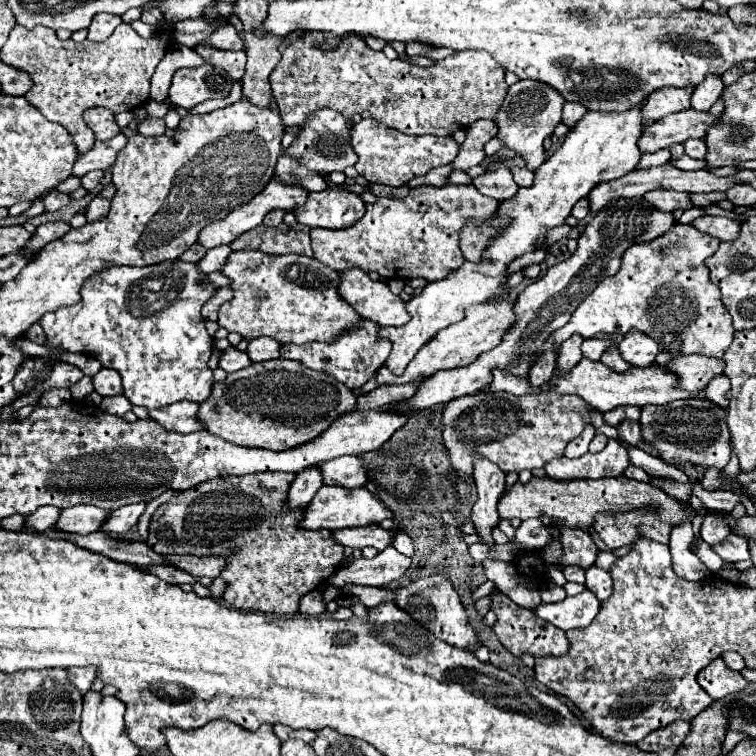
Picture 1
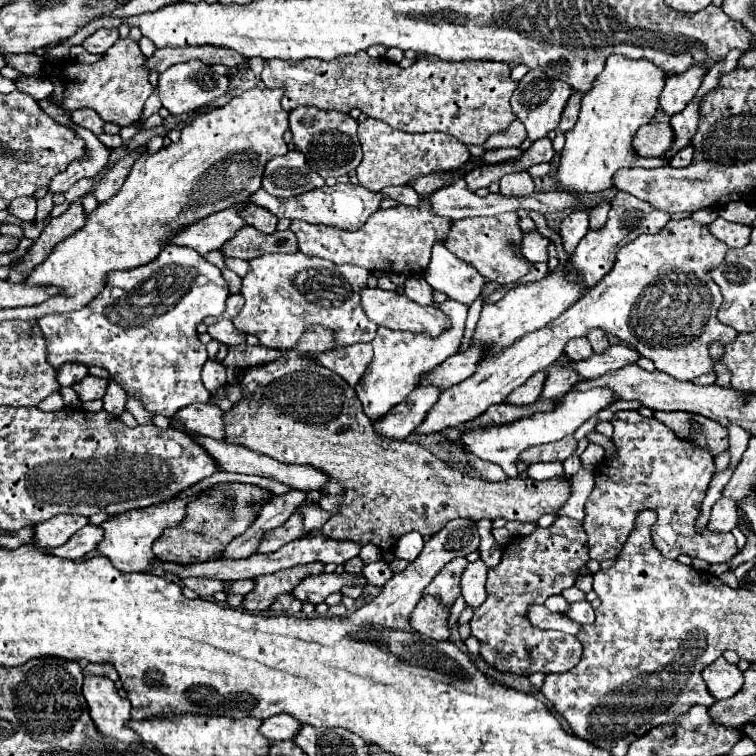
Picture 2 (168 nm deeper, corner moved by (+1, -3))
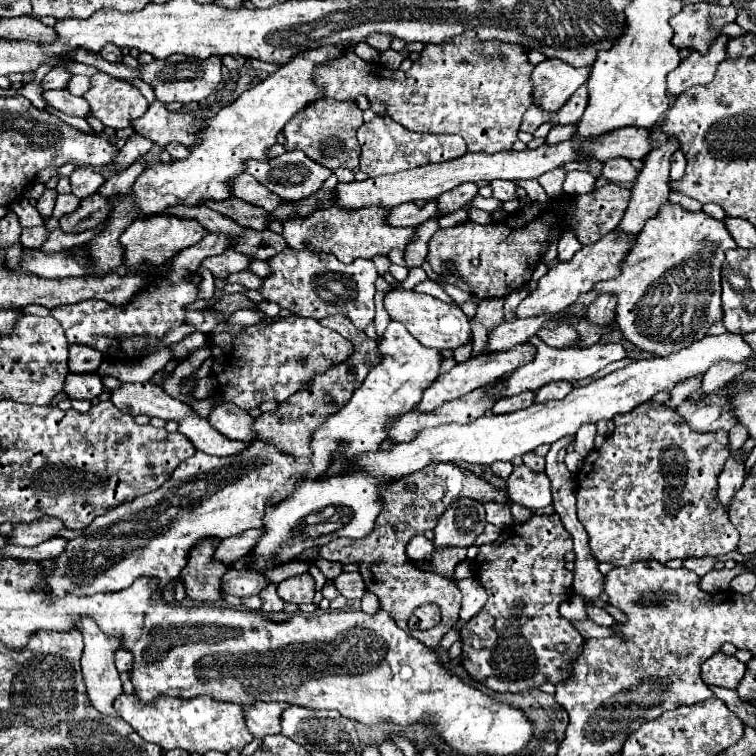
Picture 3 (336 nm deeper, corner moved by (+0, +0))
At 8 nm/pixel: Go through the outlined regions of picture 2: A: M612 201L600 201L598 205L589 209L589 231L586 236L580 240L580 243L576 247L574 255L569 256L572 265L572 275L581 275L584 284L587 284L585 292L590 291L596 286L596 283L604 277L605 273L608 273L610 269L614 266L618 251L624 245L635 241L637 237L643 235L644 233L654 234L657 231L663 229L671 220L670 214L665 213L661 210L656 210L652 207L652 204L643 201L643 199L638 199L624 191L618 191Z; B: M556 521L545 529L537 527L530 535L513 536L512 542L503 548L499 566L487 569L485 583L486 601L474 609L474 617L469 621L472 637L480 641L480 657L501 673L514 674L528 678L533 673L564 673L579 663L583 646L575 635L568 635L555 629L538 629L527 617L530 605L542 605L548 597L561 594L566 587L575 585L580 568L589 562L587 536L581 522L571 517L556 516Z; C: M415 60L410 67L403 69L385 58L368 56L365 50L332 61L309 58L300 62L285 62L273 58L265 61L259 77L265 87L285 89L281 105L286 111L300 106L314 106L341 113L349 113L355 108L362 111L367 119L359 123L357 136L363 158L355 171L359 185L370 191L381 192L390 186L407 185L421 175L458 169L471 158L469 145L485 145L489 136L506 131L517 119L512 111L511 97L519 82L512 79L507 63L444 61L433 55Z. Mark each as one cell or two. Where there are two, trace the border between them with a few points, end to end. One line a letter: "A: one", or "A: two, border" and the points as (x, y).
A: two, border (611, 202), (607, 221), (597, 230), (589, 230)
B: one
C: two, border (367, 118), (376, 118), (393, 128), (409, 132), (446, 132), (467, 146)

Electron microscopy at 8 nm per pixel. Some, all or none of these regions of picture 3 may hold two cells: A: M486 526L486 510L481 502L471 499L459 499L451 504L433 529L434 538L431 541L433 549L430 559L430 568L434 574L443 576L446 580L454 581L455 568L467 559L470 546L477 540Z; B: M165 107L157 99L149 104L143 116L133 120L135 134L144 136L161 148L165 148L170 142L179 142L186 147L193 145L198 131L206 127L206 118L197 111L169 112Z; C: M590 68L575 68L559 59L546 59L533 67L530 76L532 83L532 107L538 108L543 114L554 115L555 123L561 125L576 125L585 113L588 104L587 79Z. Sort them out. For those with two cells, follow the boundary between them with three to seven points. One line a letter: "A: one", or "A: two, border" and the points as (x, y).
A: two, border (467, 549), (460, 546), (445, 547), (432, 554)
B: one
C: two, border (585, 84), (583, 83), (562, 104), (555, 115)

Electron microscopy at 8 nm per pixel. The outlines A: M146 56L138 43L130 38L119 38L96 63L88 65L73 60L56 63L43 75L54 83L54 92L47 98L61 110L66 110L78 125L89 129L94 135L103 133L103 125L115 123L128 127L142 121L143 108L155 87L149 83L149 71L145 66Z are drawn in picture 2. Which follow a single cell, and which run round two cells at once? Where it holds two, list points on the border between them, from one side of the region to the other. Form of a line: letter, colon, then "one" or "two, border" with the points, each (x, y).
A: two, border (70, 115), (76, 108), (87, 107), (91, 108), (105, 121)

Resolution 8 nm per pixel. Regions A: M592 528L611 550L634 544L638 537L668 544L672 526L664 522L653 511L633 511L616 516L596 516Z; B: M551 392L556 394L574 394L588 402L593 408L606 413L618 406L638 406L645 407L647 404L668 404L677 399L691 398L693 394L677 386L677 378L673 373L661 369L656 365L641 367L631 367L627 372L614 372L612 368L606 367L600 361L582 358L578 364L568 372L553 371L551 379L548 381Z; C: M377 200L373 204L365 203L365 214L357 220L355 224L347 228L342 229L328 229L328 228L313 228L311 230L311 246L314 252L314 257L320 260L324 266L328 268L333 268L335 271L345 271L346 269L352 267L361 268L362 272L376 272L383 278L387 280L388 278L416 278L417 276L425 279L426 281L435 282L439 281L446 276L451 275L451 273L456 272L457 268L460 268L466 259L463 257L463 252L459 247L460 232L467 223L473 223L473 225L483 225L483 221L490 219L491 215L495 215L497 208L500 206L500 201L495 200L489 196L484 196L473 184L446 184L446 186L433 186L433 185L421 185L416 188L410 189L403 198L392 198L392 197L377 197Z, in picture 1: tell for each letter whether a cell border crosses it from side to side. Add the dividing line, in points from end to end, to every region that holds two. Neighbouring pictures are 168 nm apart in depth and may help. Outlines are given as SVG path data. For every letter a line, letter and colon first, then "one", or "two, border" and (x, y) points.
A: one
B: one
C: one

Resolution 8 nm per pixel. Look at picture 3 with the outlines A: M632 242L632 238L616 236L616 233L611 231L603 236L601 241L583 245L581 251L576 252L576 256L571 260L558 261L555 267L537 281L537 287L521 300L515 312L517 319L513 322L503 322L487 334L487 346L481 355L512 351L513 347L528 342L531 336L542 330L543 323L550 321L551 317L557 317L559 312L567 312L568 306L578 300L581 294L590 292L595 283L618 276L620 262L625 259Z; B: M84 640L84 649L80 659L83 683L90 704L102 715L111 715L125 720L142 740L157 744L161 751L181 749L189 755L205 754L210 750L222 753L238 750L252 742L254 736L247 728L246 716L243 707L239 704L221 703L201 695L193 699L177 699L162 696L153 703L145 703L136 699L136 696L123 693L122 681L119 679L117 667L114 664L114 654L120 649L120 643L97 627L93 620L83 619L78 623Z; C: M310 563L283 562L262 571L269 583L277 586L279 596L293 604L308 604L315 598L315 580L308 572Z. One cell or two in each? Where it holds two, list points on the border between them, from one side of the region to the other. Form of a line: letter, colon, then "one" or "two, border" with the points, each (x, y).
A: two, border (551, 316), (544, 314), (533, 318), (516, 319)
B: two, border (124, 693), (112, 704), (119, 716)
C: two, border (307, 571), (291, 575), (275, 584)

